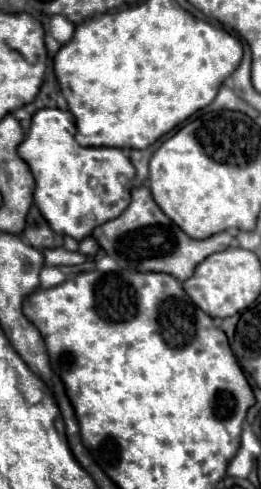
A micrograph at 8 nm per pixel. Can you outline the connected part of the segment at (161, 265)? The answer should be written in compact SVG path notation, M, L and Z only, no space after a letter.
M145 186L133 188L131 204L123 212L123 216L109 220L107 224L101 224L99 228L95 228L93 236L97 238L101 248L113 260L119 262L121 268L137 270L137 272L167 272L181 282L191 278L197 264L201 264L207 256L215 252L223 252L235 244L235 238L231 232L219 232L205 240L189 238L175 222L171 222L163 214L163 210L151 198L149 188Z

